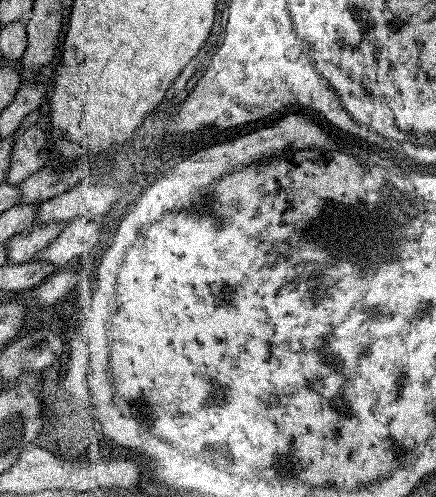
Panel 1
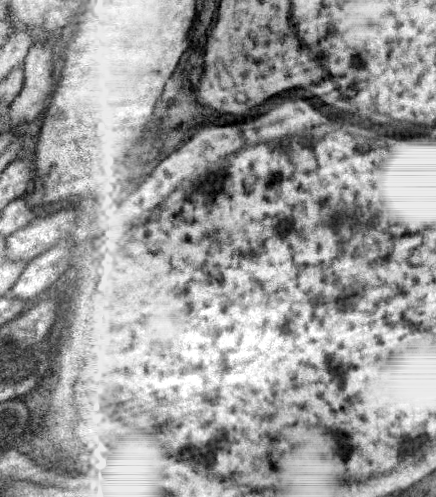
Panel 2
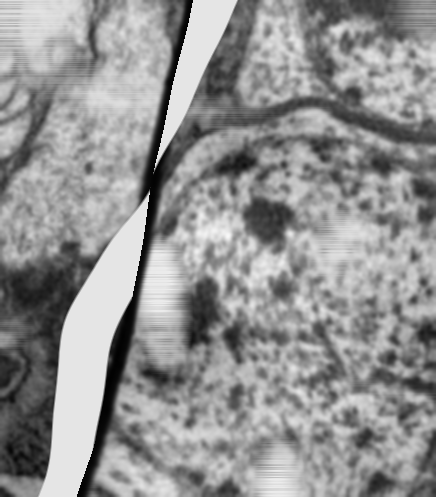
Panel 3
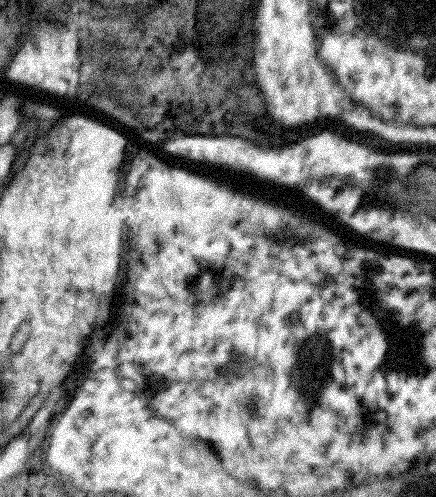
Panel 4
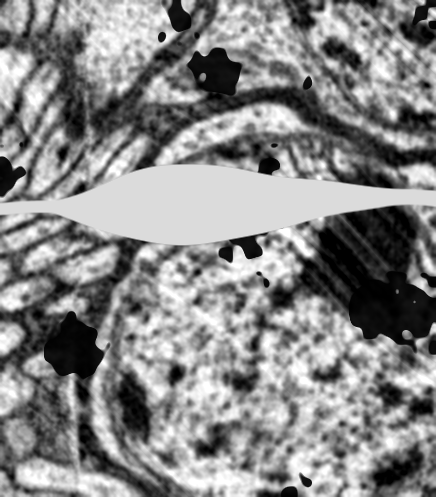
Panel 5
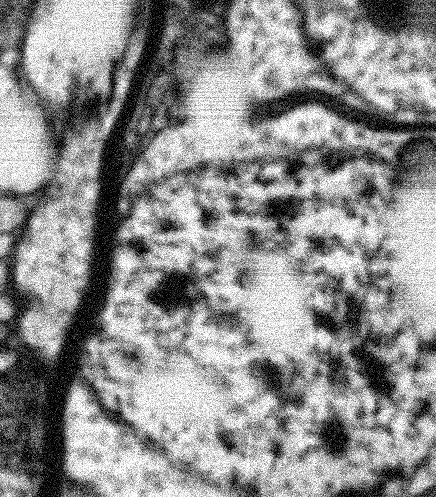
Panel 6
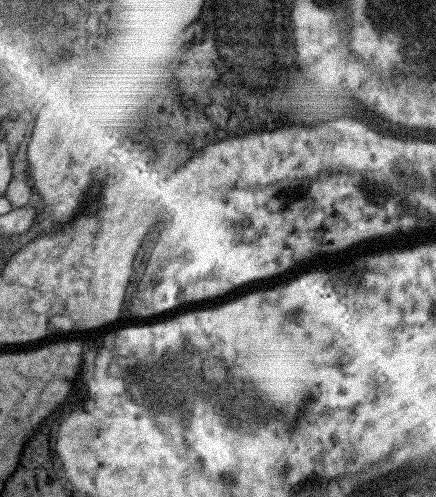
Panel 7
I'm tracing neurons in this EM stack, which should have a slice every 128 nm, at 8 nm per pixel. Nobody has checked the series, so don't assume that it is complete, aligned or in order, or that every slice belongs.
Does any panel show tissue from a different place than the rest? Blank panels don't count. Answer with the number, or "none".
none

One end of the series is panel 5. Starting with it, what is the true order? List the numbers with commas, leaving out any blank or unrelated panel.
5, 1, 2, 3, 6, 4, 7

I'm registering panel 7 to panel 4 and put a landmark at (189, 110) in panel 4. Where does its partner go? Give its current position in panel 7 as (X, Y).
(218, 101)

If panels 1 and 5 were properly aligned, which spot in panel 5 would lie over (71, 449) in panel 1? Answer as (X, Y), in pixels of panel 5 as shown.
(53, 460)

